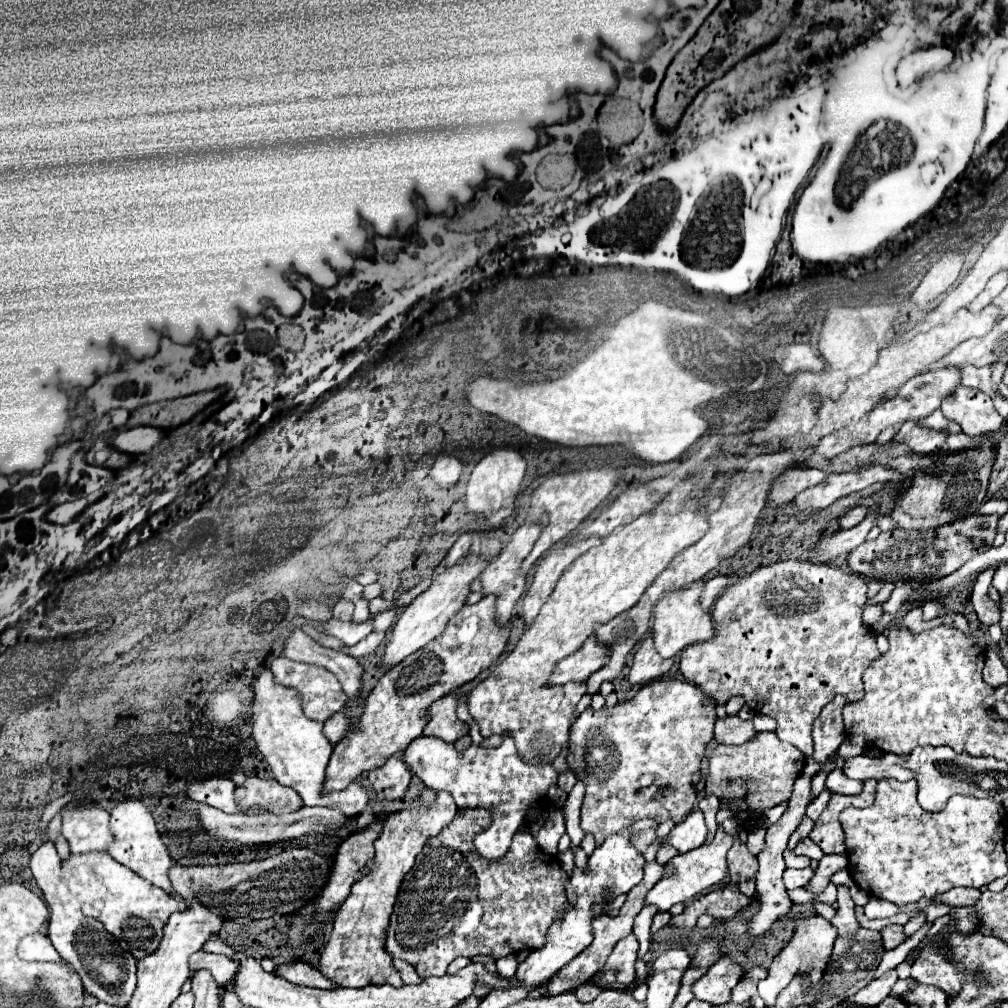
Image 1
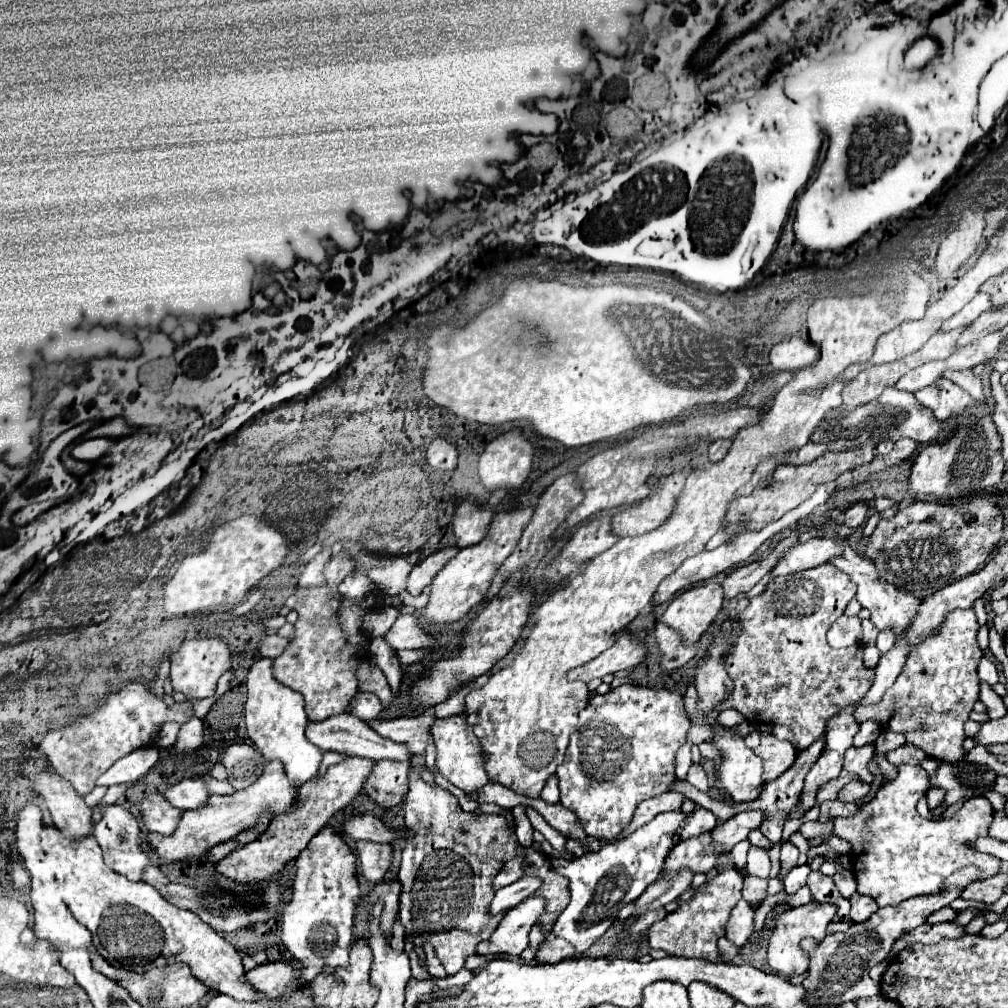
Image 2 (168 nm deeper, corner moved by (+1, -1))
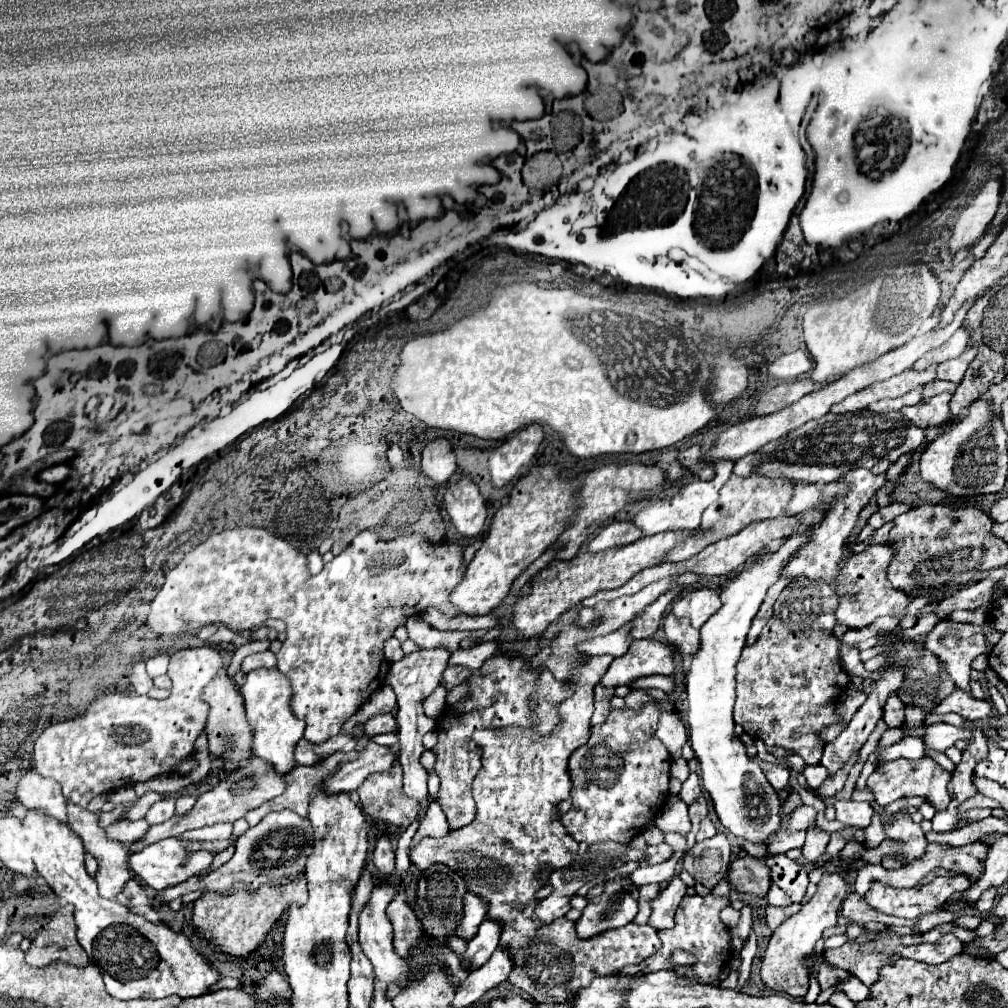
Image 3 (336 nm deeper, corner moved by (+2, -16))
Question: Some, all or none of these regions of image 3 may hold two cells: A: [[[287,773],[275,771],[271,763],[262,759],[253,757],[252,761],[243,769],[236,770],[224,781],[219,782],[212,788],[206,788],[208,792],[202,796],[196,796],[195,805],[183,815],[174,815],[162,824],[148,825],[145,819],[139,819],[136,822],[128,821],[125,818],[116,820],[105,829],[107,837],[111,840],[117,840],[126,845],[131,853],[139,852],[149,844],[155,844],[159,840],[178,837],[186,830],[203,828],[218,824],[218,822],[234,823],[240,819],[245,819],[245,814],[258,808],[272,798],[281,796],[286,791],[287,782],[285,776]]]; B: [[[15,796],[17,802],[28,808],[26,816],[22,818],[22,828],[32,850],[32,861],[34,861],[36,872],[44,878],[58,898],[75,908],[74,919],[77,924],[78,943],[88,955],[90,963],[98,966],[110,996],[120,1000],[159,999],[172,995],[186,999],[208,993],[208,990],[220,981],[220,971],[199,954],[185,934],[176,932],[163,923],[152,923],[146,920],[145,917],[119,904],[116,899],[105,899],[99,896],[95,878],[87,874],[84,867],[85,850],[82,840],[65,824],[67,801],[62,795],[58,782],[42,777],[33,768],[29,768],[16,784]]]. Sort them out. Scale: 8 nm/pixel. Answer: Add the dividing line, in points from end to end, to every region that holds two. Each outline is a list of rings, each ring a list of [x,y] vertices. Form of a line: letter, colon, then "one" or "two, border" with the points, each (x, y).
A: two, border (149, 825), (141, 838), (126, 846)
B: two, border (28, 809), (40, 810), (64, 823)

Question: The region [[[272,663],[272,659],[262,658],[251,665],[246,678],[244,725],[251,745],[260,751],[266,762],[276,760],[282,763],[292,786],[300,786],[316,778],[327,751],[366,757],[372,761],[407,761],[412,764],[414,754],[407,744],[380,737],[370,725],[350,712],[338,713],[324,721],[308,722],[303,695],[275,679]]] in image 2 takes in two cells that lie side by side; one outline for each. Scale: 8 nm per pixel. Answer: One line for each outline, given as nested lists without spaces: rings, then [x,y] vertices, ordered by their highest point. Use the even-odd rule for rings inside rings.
[[[262,658],[251,665],[246,678],[244,725],[251,745],[260,751],[266,762],[276,760],[282,763],[284,773],[292,786],[300,786],[316,778],[323,762],[324,751],[306,737],[308,718],[303,695],[275,679],[272,663],[272,659]]]
[[[350,712],[338,713],[324,721],[308,722],[305,733],[307,739],[324,752],[342,753],[345,756],[356,755],[372,759],[372,761],[407,761],[410,764],[414,758],[414,754],[408,749],[407,744],[380,737],[379,733],[375,732],[370,725],[366,725],[366,722]]]

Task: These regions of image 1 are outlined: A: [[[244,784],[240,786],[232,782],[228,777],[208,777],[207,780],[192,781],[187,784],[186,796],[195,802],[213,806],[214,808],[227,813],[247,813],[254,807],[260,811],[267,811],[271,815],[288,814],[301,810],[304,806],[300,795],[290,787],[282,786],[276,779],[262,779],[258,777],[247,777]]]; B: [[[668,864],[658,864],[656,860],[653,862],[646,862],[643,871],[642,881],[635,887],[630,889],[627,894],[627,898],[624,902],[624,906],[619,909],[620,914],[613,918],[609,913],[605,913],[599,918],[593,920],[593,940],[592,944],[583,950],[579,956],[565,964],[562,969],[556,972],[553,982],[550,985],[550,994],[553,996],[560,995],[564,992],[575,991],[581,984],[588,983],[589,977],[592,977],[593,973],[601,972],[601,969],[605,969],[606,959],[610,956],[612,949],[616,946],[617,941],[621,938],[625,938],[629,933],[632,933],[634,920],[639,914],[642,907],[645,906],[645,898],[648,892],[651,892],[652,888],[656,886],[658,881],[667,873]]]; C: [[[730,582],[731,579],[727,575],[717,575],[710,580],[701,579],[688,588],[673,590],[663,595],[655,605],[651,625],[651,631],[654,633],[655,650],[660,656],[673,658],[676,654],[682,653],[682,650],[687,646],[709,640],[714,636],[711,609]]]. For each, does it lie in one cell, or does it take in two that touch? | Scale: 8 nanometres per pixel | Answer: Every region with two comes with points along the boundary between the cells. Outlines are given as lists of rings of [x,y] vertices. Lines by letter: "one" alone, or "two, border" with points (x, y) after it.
A: two, border (235, 786), (233, 798), (241, 812)
B: one
C: two, border (705, 581), (700, 595), (700, 604), (710, 611)

